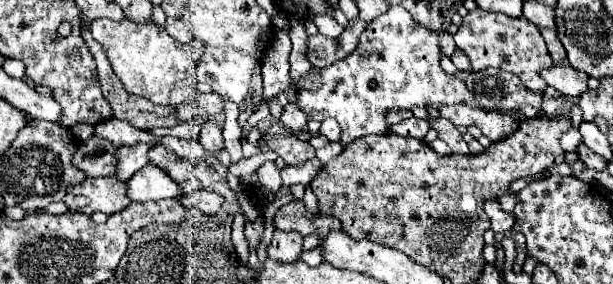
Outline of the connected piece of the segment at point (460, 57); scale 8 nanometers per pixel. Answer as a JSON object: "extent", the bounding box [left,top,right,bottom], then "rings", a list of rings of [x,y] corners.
{"extent":[452,49,472,71],"rings":[[[456,49],[454,53],[452,53],[452,63],[460,69],[460,71],[470,71],[472,67],[470,67],[470,59],[468,59],[468,55],[464,53],[464,51],[460,51],[460,49]]]}

